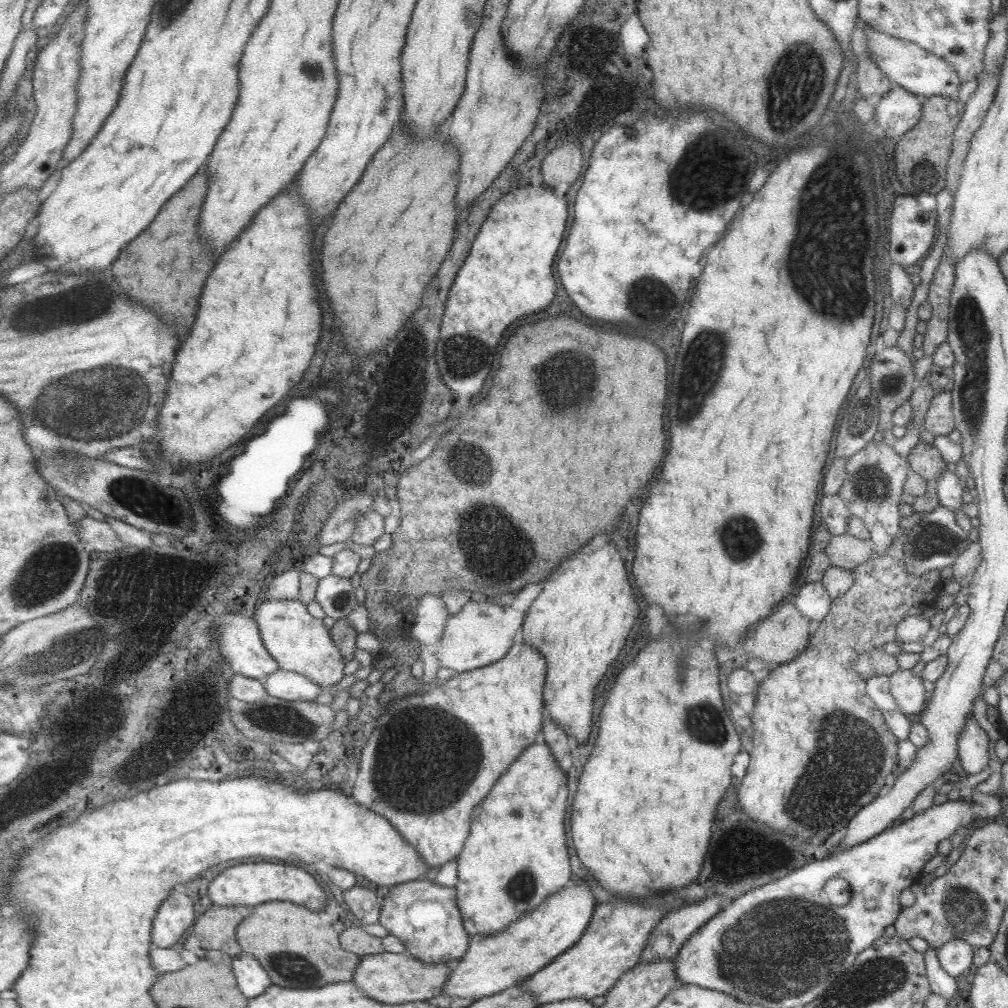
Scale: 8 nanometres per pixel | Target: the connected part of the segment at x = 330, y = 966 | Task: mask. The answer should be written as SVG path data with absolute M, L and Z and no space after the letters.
M269 902L255 906L253 910L251 916L239 924L237 939L245 953L260 959L275 984L289 989L309 989L313 986L321 988L337 982L354 981L362 957L344 950L339 932L333 926L329 928L329 924L323 922L317 912L293 902Z

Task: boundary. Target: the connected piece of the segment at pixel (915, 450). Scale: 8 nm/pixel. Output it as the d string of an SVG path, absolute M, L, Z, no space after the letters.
M917 442L905 459L910 469L926 482L937 480L946 471L946 462L937 449L927 442Z

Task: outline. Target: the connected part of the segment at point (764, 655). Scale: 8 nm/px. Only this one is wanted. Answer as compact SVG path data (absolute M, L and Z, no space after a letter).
M779 603L754 630L752 651L748 655L763 663L764 673L771 671L777 668L777 665L797 658L797 655L806 649L812 626L811 621L803 616L793 603Z

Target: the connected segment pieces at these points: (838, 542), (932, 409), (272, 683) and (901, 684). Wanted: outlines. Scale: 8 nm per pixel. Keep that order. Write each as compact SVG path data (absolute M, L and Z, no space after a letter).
M845 532L832 535L823 554L829 557L830 566L852 570L874 555L870 539L860 539Z
M940 390L930 400L923 419L923 429L934 435L948 435L954 430L952 416L952 394L950 391Z
M277 669L263 679L269 695L286 701L311 701L325 689L304 674Z
M899 669L889 675L889 691L896 707L908 717L914 718L925 708L927 699L923 695L925 690L922 680L910 669Z

